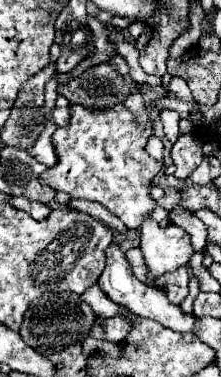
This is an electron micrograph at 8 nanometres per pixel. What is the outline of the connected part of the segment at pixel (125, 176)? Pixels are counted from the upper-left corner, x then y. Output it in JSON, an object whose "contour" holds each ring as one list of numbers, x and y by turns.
{"contour":[[71,105,69,111,71,123,59,127,53,135,59,163,47,169,41,175,41,181,71,197,97,201,119,217,125,227,139,229,143,215,155,209,149,187,163,169,163,161,153,159,145,151,145,143,151,137,151,125,139,125,135,115,123,105,113,107,111,111,83,111,83,107]]}

